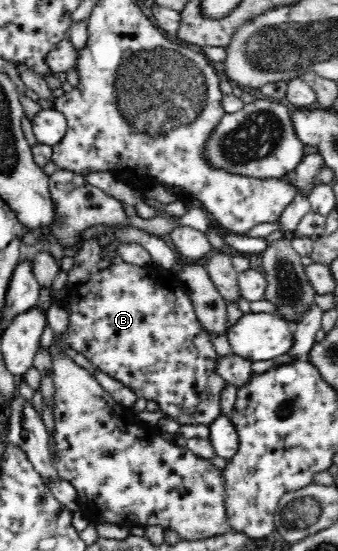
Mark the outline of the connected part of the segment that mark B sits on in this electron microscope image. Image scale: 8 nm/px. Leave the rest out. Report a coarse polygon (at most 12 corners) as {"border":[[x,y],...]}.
{"border":[[121,260],[68,284],[61,343],[178,425],[221,415],[186,295]]}

